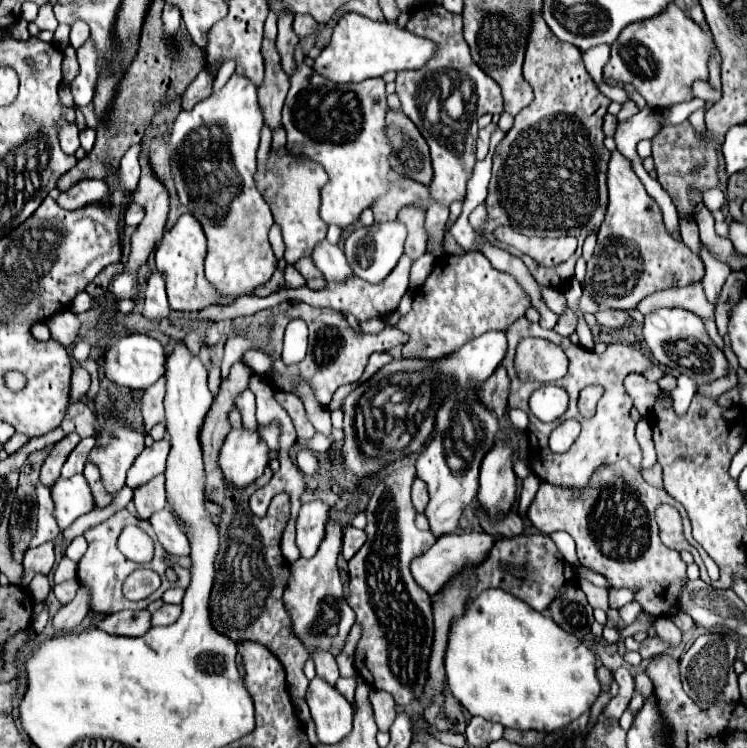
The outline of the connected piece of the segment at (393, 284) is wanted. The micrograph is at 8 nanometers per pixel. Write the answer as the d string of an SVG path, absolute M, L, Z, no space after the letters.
M407 254L401 256L397 268L379 284L369 284L367 280L361 280L359 276L351 276L349 280L343 280L343 282L327 282L327 286L323 290L311 290L307 286L303 288L297 288L297 298L295 300L301 300L301 302L307 302L311 306L327 306L327 308L335 308L339 312L351 312L357 320L367 320L367 318L373 318L373 316L385 316L389 310L397 308L401 296L407 292L409 288L409 272L411 272L411 264L413 260L409 260Z

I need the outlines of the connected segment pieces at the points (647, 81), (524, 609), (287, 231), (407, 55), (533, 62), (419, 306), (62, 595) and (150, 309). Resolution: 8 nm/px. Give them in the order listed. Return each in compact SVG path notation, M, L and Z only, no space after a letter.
M673 2L657 16L647 18L643 22L633 22L627 26L615 44L611 44L611 58L603 68L605 78L613 78L617 82L629 82L637 88L637 92L647 100L647 104L655 110L673 106L677 102L691 100L691 84L695 80L707 80L707 60L709 54L715 50L713 38L705 34L691 18L685 16L681 8L677 8Z
M483 590L451 624L445 650L445 672L451 694L471 716L483 716L505 728L553 732L587 712L597 700L601 686L595 676L595 656L575 636L563 632L549 616L535 612L523 600L505 590Z
M283 150L281 156L275 156L271 152L267 162L267 172L257 174L259 190L265 194L273 218L281 226L283 242L285 242L285 260L289 264L295 264L299 258L309 256L315 244L327 234L327 224L319 218L319 192L325 182L327 182L327 174L323 172L323 168L319 168L319 164L311 164L311 160L287 156L287 150Z
M347 12L335 26L331 42L317 56L313 70L331 82L361 82L367 78L383 76L389 70L417 70L435 52L435 44L419 38L395 22L373 22L361 14Z
M539 12L531 16L531 32L527 38L523 76L533 86L535 100L515 116L513 128L507 132L507 136L495 150L493 178L489 182L489 196L485 200L489 220L483 228L483 234L491 244L501 244L495 240L493 230L499 226L509 226L517 232L531 236L571 234L583 244L583 240L591 232L599 230L607 208L605 178L611 152L603 144L605 134L601 124L611 100L599 92L597 84L585 70L583 54L579 52L579 48L555 40L553 32L547 28Z
M481 252L443 256L435 262L435 268L425 280L425 284L415 292L411 312L401 316L397 324L403 332L409 334L409 342L403 346L401 354L403 358L421 358L421 360L445 358L487 330L507 330L507 324L523 316L529 306L531 298L521 288L521 284L511 274L493 268L491 262Z
M73 578L73 580L67 580L67 582L55 584L55 586L53 586L53 592L55 592L55 596L57 596L57 600L59 600L61 604L67 604L67 602L73 600L77 586L79 586L79 582Z
M153 272L147 280L147 292L145 292L145 310L143 316L149 320L161 322L169 312L167 294L165 294L165 280L161 272Z

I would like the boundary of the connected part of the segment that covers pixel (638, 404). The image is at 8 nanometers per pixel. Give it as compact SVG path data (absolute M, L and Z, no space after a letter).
M629 374L625 378L627 394L633 398L633 406L639 410L641 416L651 414L651 404L655 402L655 392L659 392L657 382L645 380L641 374Z

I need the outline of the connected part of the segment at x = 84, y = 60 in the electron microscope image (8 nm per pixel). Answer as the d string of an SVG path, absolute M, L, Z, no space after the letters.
M87 40L79 48L79 74L71 82L71 92L77 106L91 104L95 96L95 48L91 48L91 40Z

